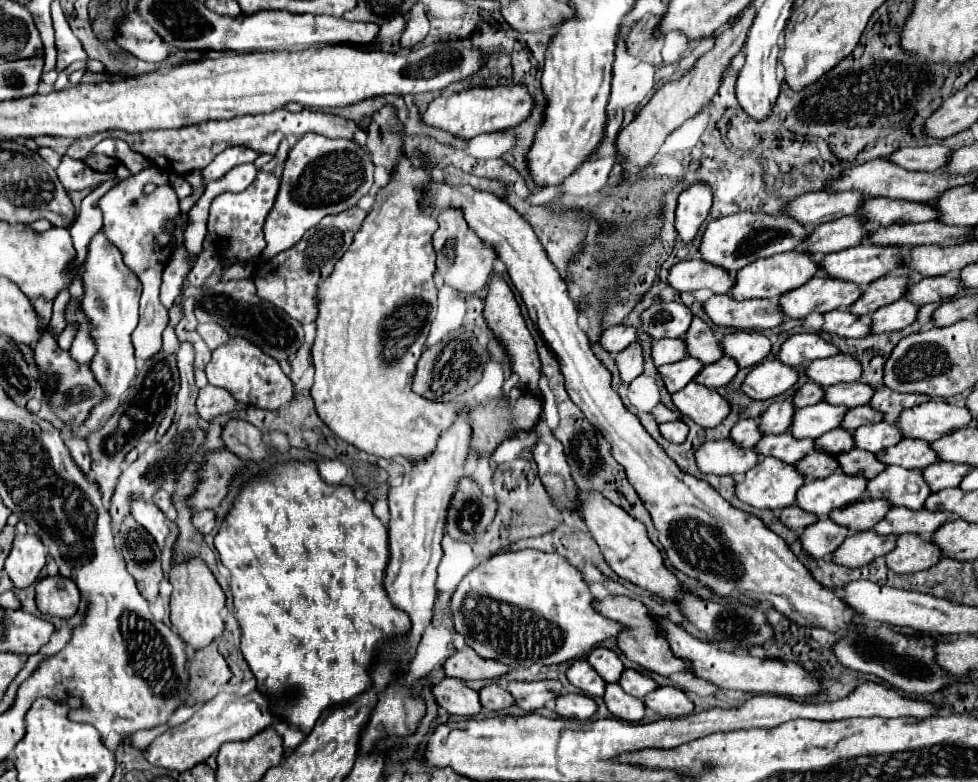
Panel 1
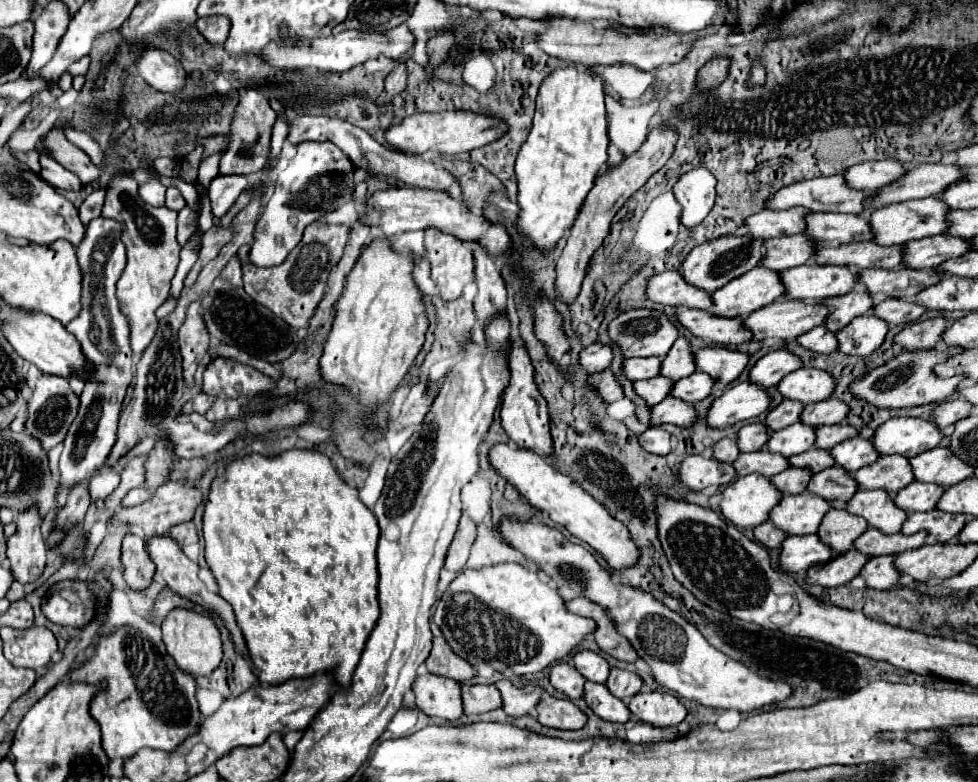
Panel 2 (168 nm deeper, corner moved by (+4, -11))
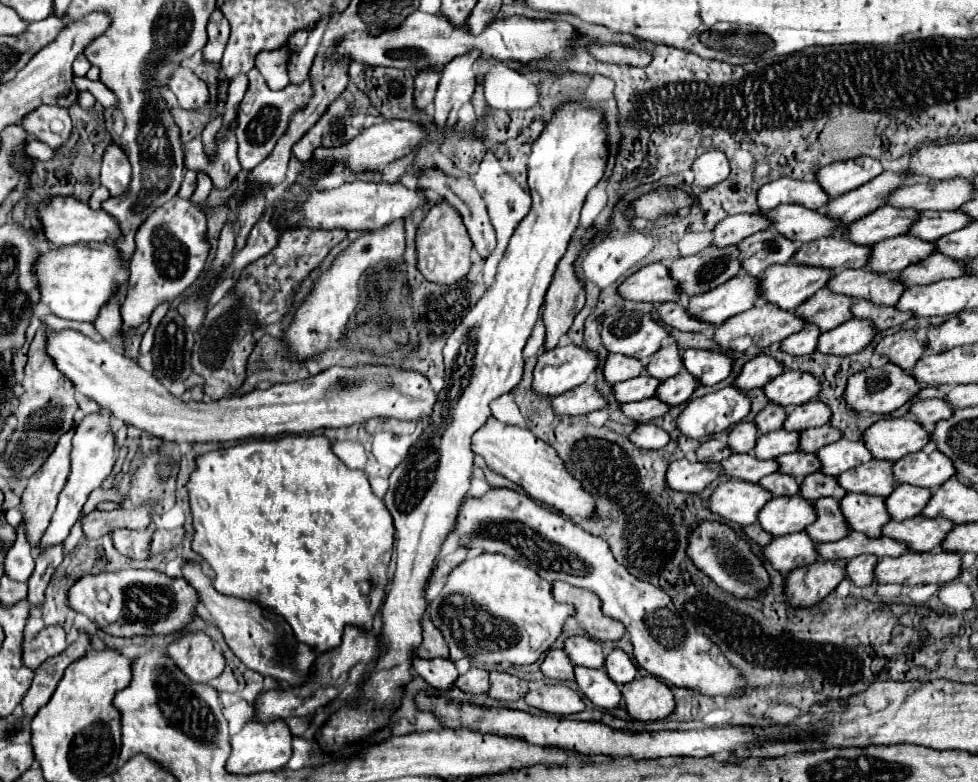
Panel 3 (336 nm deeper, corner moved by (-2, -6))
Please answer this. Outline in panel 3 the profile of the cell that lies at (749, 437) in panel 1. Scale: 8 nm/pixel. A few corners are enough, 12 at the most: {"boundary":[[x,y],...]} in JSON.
{"boundary":[[716,438],[698,450],[700,462],[722,462],[732,454],[726,442]]}

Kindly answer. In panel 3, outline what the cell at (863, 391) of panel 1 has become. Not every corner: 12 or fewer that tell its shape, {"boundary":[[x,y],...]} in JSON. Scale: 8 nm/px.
{"boundary":[[806,402],[788,412],[786,430],[828,424],[824,402]]}

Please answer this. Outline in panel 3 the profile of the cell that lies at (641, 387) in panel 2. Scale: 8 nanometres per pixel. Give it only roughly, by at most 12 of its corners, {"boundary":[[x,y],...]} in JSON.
{"boundary":[[640,374],[614,384],[618,402],[656,396],[658,378]]}

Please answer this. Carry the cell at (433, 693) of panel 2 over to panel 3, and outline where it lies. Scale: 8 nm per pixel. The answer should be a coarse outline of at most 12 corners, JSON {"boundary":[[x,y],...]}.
{"boundary":[[444,658],[412,662],[438,692],[456,686],[458,670]]}

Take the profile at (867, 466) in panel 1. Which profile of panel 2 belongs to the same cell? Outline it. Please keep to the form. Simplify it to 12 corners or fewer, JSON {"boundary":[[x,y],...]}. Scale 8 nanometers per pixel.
{"boundary":[[840,467],[812,475],[808,491],[826,501],[846,503],[858,491]]}

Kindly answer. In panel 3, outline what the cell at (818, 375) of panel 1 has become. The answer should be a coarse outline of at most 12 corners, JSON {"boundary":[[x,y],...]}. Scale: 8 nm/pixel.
{"boundary":[[786,370],[764,386],[768,400],[800,406],[816,398],[812,374]]}

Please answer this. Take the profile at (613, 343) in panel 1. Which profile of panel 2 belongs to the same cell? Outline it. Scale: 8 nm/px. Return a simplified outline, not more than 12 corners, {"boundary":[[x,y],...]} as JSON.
{"boundary":[[592,343],[578,355],[588,373],[608,369],[612,347]]}

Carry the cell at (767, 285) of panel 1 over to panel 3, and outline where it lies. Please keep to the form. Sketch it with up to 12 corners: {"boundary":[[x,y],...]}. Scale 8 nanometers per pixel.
{"boundary":[[740,272],[708,294],[688,312],[720,326],[760,300],[760,278]]}

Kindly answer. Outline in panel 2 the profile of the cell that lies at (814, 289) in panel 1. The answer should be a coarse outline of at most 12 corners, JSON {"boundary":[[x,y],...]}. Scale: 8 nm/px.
{"boundary":[[778,299],[742,321],[752,341],[796,339],[826,307]]}

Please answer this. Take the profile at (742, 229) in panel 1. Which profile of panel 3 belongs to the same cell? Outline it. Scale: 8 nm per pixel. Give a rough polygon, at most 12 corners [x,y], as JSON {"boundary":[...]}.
{"boundary":[[738,246],[676,258],[670,276],[688,296],[740,272]]}

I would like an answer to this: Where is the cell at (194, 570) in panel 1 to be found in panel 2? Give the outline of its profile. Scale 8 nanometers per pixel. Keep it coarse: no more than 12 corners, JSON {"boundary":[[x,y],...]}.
{"boundary":[[174,609],[162,623],[166,651],[194,677],[222,661],[206,615]]}

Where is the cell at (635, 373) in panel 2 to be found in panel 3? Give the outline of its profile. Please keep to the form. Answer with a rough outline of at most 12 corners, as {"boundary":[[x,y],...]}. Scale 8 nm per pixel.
{"boundary":[[610,354],[604,376],[610,384],[644,372],[638,358]]}

